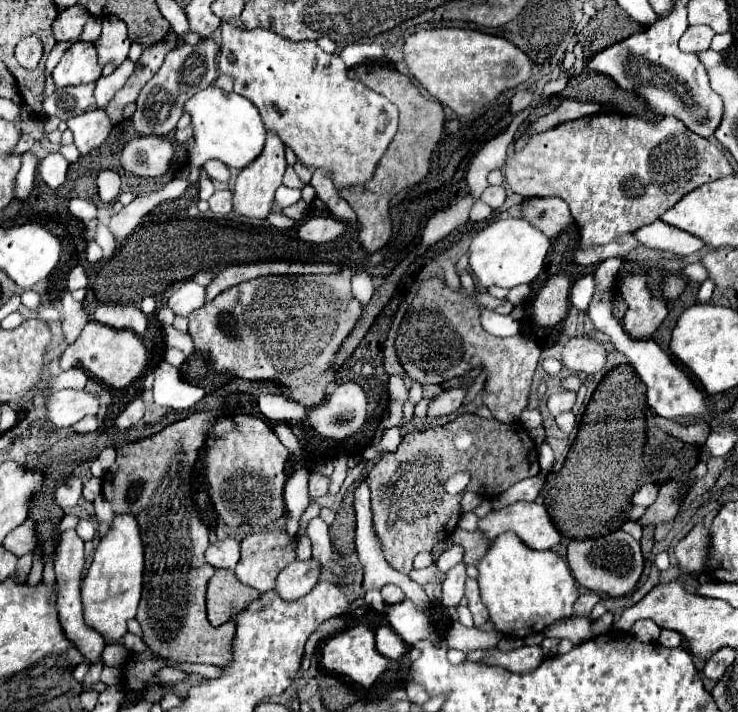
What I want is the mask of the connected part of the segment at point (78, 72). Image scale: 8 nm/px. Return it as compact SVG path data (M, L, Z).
M77 42L55 66L53 80L57 88L95 82L101 76L97 52L91 42Z

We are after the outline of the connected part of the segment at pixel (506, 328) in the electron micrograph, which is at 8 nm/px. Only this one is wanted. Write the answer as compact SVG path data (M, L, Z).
M483 310L483 328L493 336L517 336L519 334L519 322L511 316L501 316L497 312Z

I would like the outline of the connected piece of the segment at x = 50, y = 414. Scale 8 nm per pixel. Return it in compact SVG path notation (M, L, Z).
M59 390L45 402L47 418L57 428L69 428L89 414L97 414L99 398L87 390Z

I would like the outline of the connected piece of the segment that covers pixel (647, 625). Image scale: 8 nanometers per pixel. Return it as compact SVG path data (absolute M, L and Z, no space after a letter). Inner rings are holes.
M637 620L633 624L633 636L637 636L641 642L657 642L661 628L651 620Z

